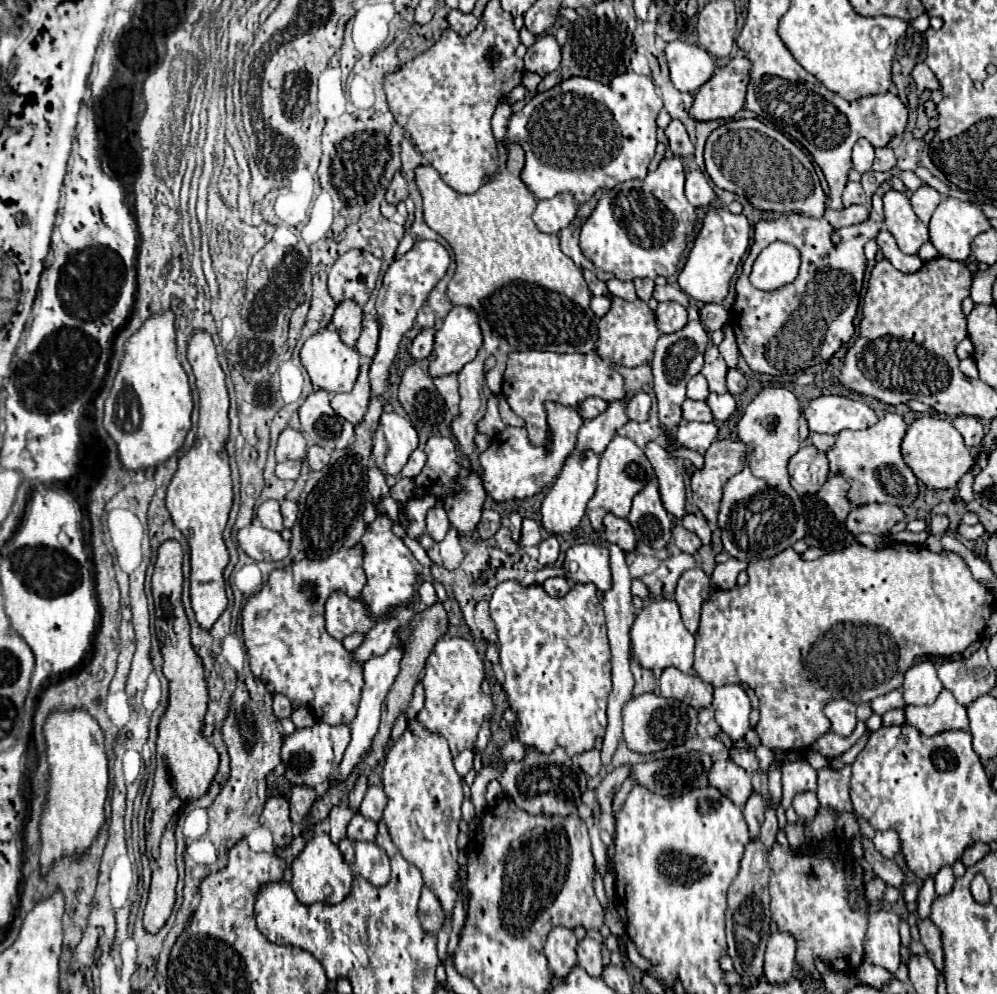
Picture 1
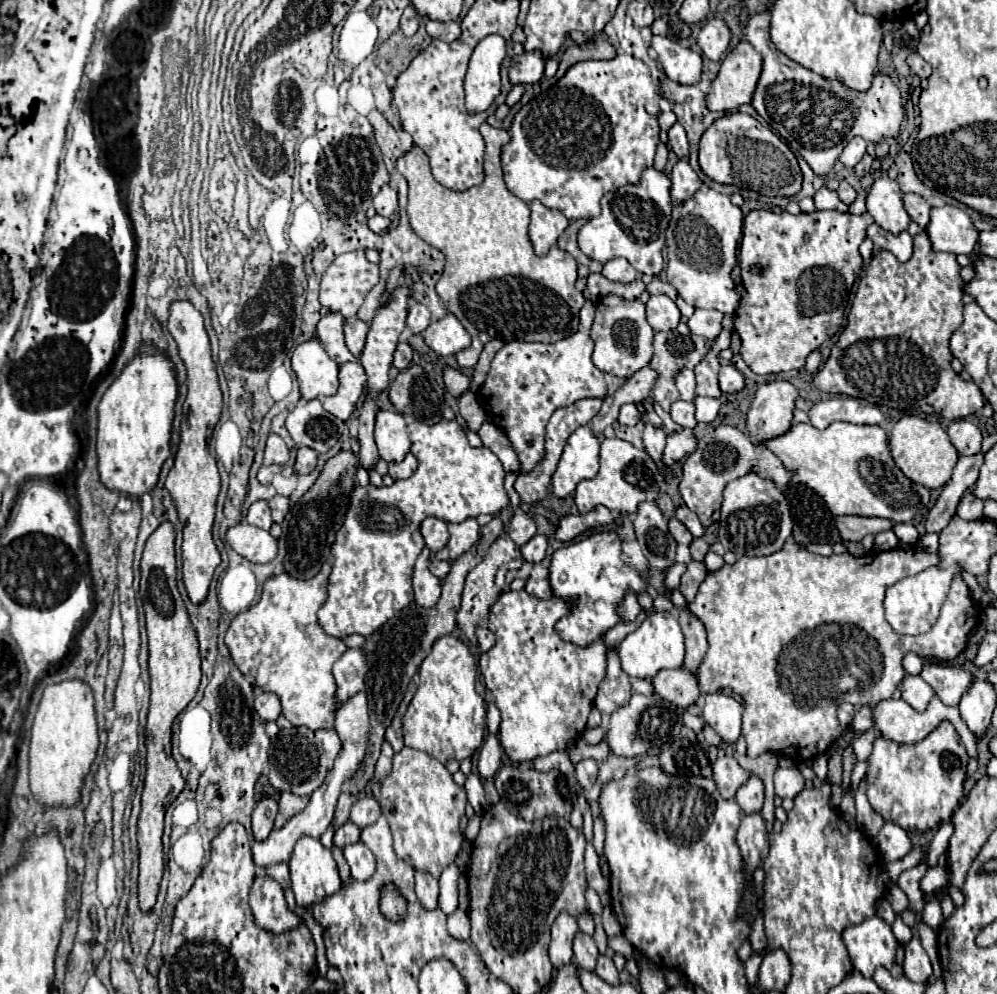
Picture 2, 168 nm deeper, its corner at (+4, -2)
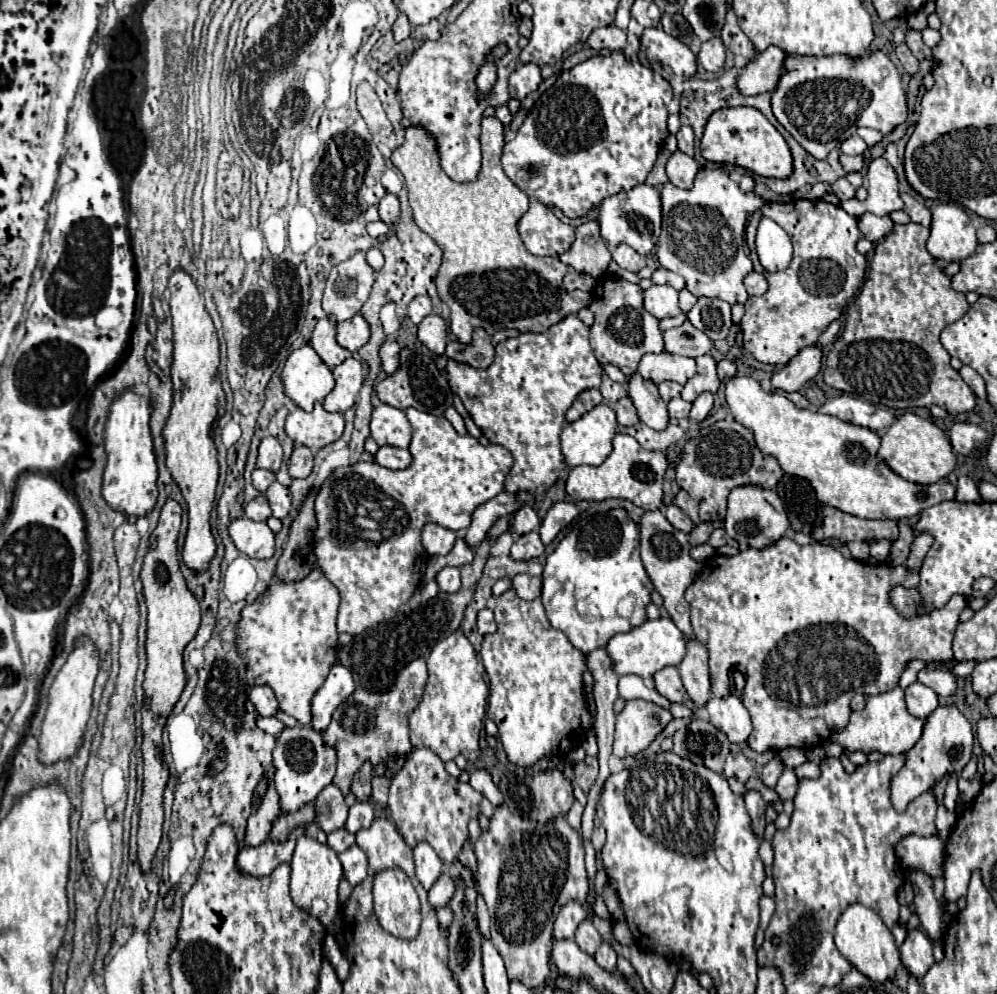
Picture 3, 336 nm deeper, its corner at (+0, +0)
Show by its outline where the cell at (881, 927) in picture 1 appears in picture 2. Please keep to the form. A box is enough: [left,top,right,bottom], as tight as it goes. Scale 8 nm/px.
[844,917,898,977]

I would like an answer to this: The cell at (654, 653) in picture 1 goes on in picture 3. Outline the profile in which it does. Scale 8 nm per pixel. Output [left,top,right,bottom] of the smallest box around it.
[606,617,686,677]

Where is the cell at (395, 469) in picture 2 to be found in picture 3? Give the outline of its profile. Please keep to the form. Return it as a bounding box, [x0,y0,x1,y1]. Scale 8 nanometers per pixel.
[374,445,412,469]

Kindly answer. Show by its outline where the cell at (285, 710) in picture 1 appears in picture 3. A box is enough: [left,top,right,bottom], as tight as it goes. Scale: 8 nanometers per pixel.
[248,685,278,717]

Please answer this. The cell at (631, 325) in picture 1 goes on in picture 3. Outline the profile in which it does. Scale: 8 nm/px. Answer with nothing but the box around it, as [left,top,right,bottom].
[590,275,664,377]

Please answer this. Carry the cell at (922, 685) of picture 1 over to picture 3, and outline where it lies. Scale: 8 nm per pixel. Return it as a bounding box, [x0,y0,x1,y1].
[906,681,938,719]

